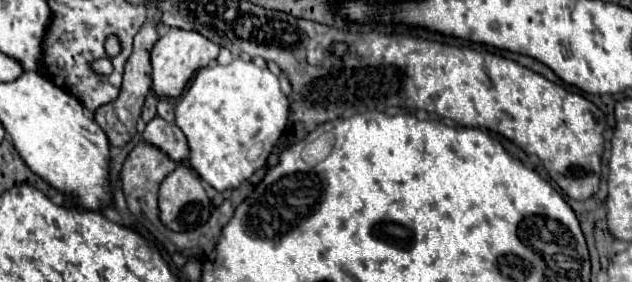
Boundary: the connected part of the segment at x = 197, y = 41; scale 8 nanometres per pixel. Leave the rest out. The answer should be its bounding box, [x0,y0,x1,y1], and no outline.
[150,29,220,99]

